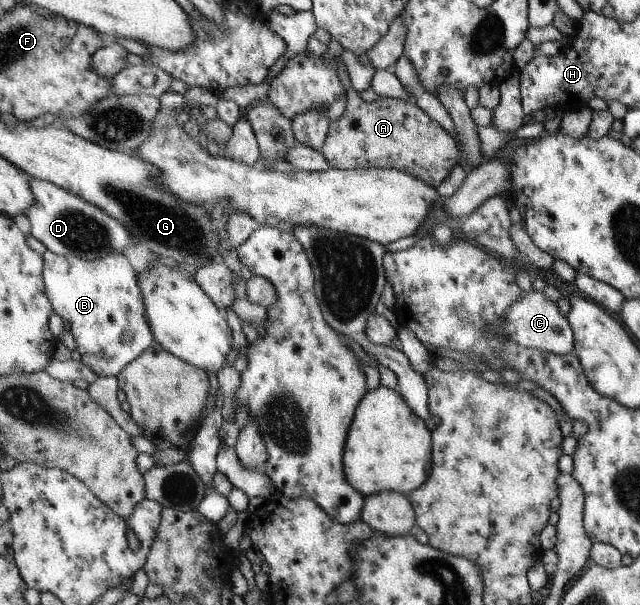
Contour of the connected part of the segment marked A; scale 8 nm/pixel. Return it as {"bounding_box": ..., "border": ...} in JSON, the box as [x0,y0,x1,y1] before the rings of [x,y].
{"bounding_box":[321,88,460,188],"border":[[[347,88],[347,105],[339,120],[329,122],[327,142],[321,147],[321,154],[329,162],[329,169],[395,169],[401,172],[409,172],[430,184],[433,188],[439,185],[451,170],[460,162],[460,152],[455,138],[447,132],[437,120],[433,120],[425,110],[421,110],[417,104],[406,100],[391,97],[378,98],[376,101],[367,102],[359,96],[353,88]]]}

